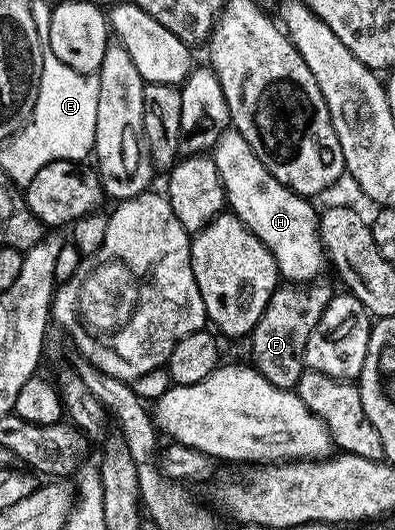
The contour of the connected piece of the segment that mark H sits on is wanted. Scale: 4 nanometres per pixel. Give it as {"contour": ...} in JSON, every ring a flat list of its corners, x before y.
{"contour":[[235,129,221,133,216,146,210,152,210,157,222,177,224,198,231,214,236,215,238,221,242,221,242,225,246,225,246,229,250,229,250,233,254,233,258,241,266,245,266,249,270,249,276,267,280,270,281,280,289,283,311,283,319,280,323,276,320,274,323,273,324,267,326,268,326,256,320,240,318,211,317,208,312,208,313,200,302,195,295,195,289,187,282,185,278,177,274,177,274,173,270,173,270,169,266,169,266,165,258,161,258,153,250,149,246,137,242,137,242,133,238,133]]}

